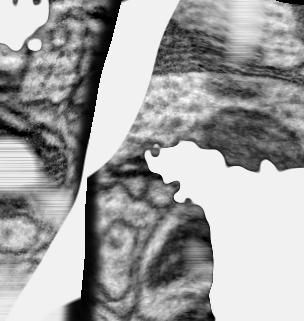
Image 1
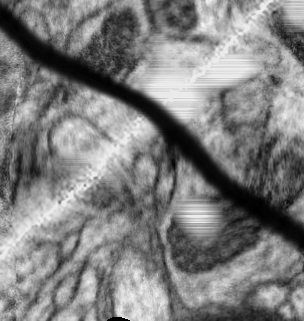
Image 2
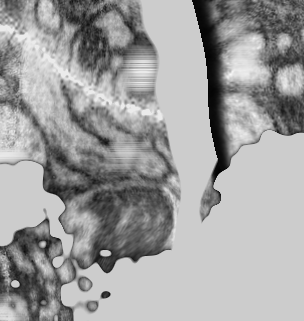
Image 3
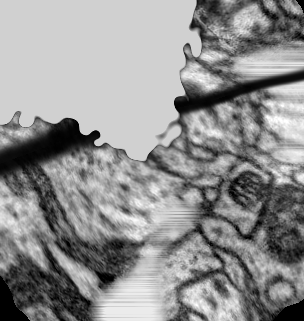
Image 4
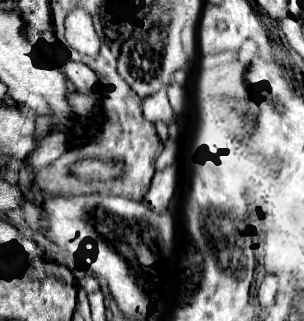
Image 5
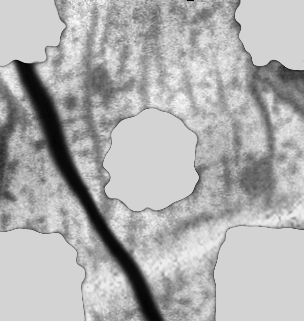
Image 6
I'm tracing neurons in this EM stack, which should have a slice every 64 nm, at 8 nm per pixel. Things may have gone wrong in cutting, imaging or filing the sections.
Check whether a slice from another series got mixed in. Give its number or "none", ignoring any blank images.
6

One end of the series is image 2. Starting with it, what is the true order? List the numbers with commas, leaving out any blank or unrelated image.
2, 1, 5, 4, 3

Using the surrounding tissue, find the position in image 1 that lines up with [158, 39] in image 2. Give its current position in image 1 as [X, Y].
[15, 102]

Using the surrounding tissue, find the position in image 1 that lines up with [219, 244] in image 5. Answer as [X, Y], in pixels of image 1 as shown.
[233, 95]

